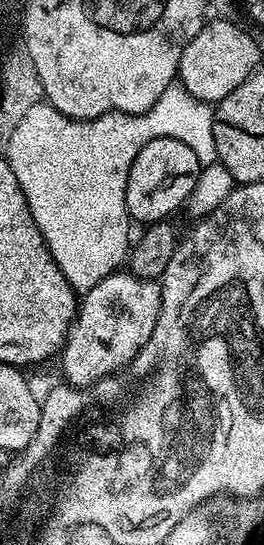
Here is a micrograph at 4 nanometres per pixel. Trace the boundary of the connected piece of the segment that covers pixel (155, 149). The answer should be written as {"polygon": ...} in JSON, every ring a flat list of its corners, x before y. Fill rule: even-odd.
{"polygon":[[159,138,150,140,138,156,134,156,134,164,130,164,130,172,124,189,124,199,128,209,128,217,133,223,162,222,171,219,171,214,191,199,196,193,196,181,200,178,202,167,198,156,182,144,182,140]]}

